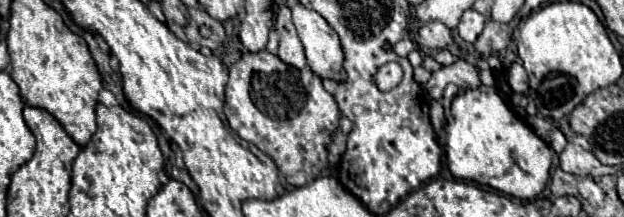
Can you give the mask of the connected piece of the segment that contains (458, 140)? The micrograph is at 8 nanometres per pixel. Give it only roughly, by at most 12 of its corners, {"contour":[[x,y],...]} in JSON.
{"contour":[[494,87],[445,118],[447,166],[518,199],[546,187],[552,149]]}

